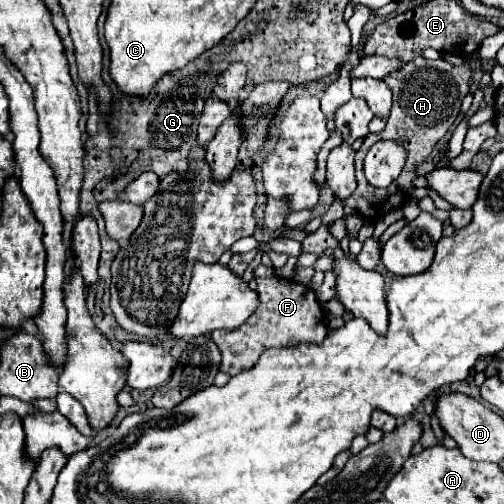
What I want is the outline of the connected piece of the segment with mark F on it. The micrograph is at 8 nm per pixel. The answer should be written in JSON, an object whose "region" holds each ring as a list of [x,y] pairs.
{"region":[[[271,276],[271,278],[257,278],[257,292],[259,292],[259,308],[247,322],[235,330],[215,330],[213,342],[217,342],[223,360],[221,372],[237,376],[243,370],[249,370],[259,360],[261,352],[267,348],[287,348],[297,346],[303,342],[321,344],[327,336],[327,326],[323,318],[323,310],[315,292],[309,286],[303,286],[295,280]]]}

